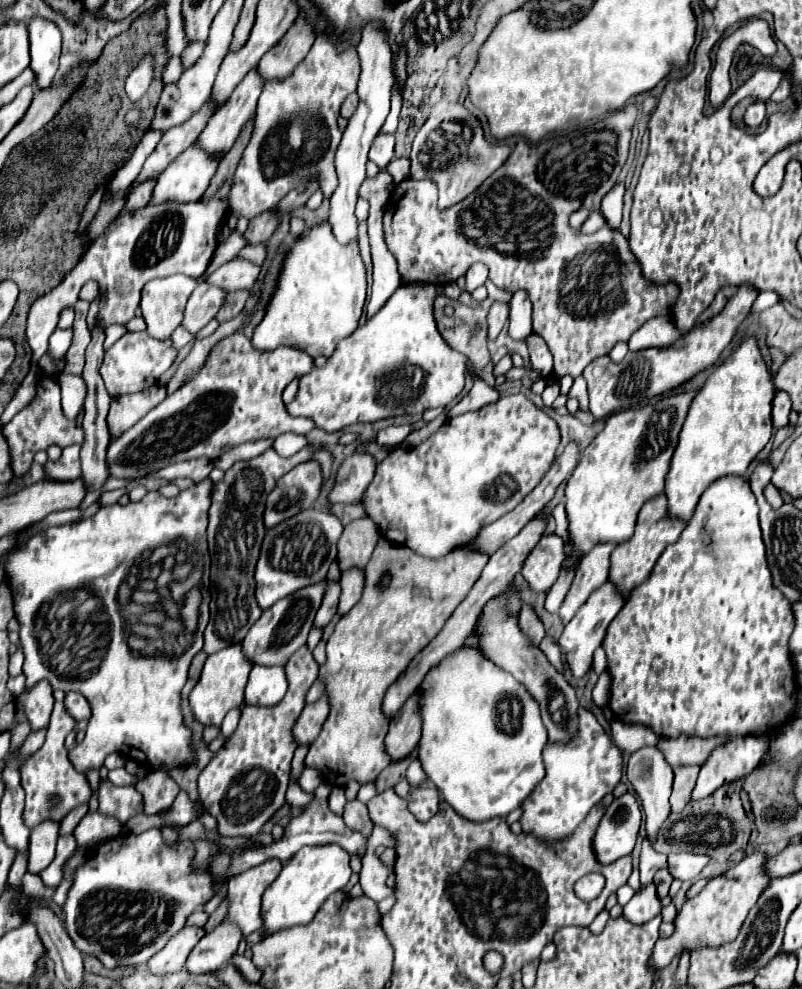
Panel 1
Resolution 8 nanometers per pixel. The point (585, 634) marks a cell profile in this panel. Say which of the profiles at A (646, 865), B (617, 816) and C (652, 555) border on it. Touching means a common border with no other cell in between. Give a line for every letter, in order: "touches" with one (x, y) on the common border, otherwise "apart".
A: apart
B: apart
C: touches (616, 587)

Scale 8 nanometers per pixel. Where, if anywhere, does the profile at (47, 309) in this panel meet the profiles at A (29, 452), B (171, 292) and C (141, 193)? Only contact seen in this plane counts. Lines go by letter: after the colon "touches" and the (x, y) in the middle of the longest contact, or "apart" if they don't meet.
A: touches (41, 356)
B: touches (162, 277)
C: touches (136, 209)

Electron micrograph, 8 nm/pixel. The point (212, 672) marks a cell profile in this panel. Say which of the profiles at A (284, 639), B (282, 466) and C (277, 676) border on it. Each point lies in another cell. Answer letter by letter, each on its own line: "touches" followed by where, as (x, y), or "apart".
A: touches (246, 655)
B: touches (224, 648)
C: touches (246, 683)

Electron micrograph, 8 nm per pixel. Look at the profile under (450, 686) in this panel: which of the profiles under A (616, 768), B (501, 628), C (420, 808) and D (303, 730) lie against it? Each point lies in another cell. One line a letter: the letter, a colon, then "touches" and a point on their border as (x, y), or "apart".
A: touches (541, 778)
B: touches (519, 685)
C: touches (436, 788)
D: apart

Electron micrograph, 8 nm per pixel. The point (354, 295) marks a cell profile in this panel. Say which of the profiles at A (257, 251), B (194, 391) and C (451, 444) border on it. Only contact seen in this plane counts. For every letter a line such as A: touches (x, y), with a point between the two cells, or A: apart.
A: apart
B: touches (281, 346)
C: apart

